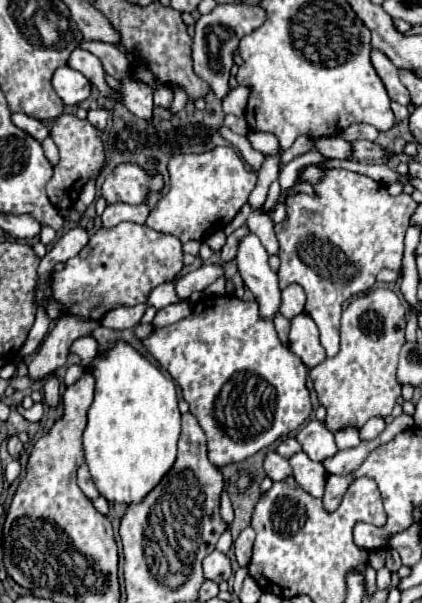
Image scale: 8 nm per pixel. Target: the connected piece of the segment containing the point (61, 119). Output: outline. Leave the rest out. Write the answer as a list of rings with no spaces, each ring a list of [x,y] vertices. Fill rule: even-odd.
[[[60,114],[54,120],[50,136],[60,150],[60,160],[54,168],[54,176],[50,178],[50,182],[46,186],[46,196],[58,210],[72,208],[80,190],[88,184],[88,180],[96,180],[104,168],[102,130],[92,126],[88,120],[80,120],[74,114]]]

